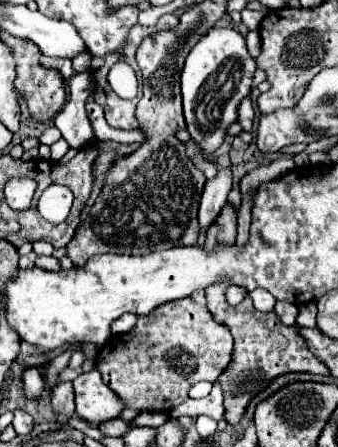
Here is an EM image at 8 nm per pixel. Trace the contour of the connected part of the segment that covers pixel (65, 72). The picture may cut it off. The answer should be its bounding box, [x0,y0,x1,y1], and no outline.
[39,56,75,78]

